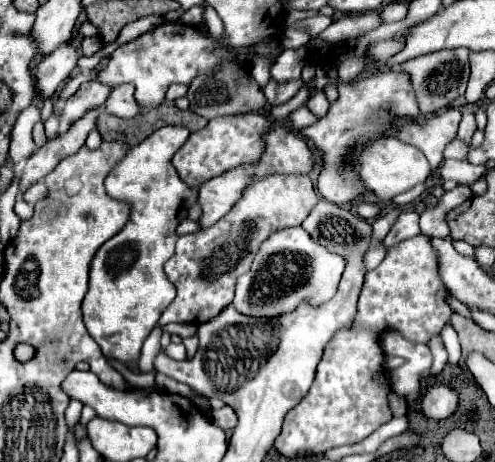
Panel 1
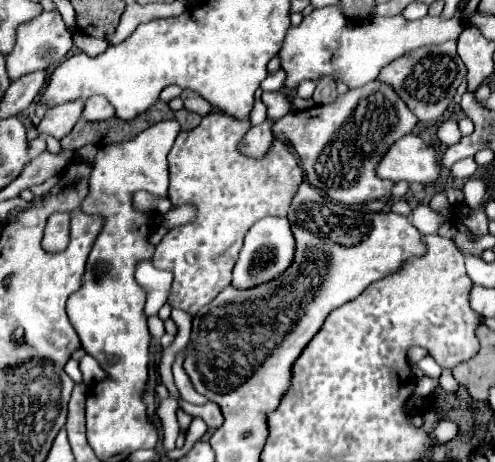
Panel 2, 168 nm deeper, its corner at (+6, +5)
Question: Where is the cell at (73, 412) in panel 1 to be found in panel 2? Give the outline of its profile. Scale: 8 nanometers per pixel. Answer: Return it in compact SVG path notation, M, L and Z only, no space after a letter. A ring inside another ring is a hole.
M71 357L64 367L65 372L69 375L75 384L82 382L82 373L78 365L79 362Z

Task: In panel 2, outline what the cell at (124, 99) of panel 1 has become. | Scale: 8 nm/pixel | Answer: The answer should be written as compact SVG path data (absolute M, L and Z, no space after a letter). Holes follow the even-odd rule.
M92 96L92 98L88 98L86 100L86 106L84 106L84 118L86 120L96 120L96 122L100 122L100 120L108 120L108 118L112 118L114 116L114 108L112 108L112 104L104 98L104 96Z

